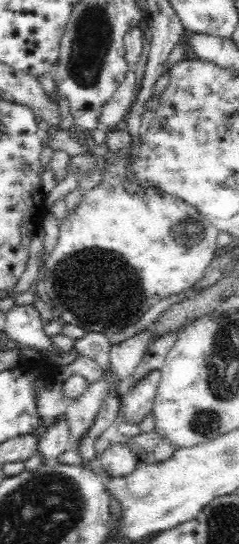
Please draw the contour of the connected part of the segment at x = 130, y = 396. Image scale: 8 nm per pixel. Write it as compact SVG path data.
M152 369L133 383L120 385L116 398L120 402L118 411L122 413L123 423L139 425L149 415L160 378L160 370Z

